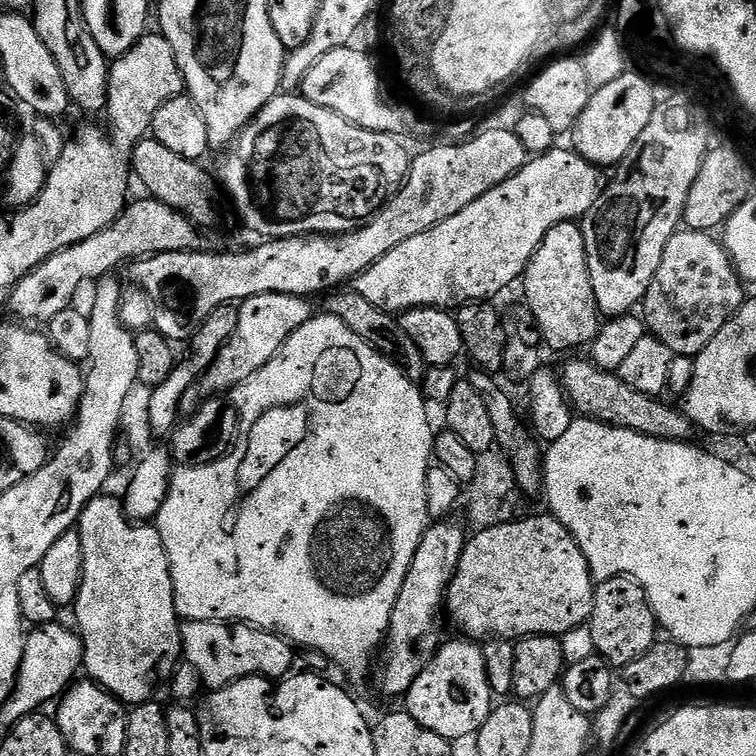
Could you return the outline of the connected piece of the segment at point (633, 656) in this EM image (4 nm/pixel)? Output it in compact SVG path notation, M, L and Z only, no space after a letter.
M615 576L599 581L592 594L592 644L597 653L613 666L634 662L657 643L656 615L637 580L629 576Z

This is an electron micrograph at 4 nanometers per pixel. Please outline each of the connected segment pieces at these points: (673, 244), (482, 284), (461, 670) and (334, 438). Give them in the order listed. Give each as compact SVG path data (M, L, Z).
M678 230L662 250L658 274L650 282L642 301L642 319L647 331L660 339L674 356L691 356L706 350L718 330L734 318L746 299L745 281L741 280L732 257L711 231Z
M557 146L550 152L533 156L506 182L494 186L494 190L486 190L482 198L470 202L466 210L458 210L454 218L446 218L446 222L438 222L430 230L422 234L414 234L410 242L402 242L402 246L394 246L390 254L378 258L374 266L370 266L354 281L354 290L362 294L373 304L383 310L399 314L412 308L443 308L455 310L466 304L487 301L496 298L503 288L523 277L524 269L538 250L542 238L554 226L569 222L583 221L584 215L596 205L602 191L601 173L595 164L582 158L574 150Z
M459 638L441 643L436 657L414 678L407 696L403 697L403 707L426 730L434 730L450 742L475 737L480 727L490 718L494 707L494 693L486 672L484 649L479 643L468 638Z
M316 314L286 338L278 354L274 354L262 370L231 389L230 399L240 416L240 430L231 452L206 466L177 467L168 485L168 497L154 521L170 562L177 617L181 621L235 622L274 632L293 645L301 644L329 656L344 671L349 685L364 684L368 671L374 668L371 652L375 648L377 651L385 639L394 602L398 602L398 590L402 590L402 582L406 582L406 570L410 570L410 562L414 562L414 550L418 550L418 542L422 542L430 523L426 510L426 474L434 464L434 427L428 421L429 405L423 391L417 381L406 378L396 363L374 350L374 346L362 342L346 322L327 314Z

